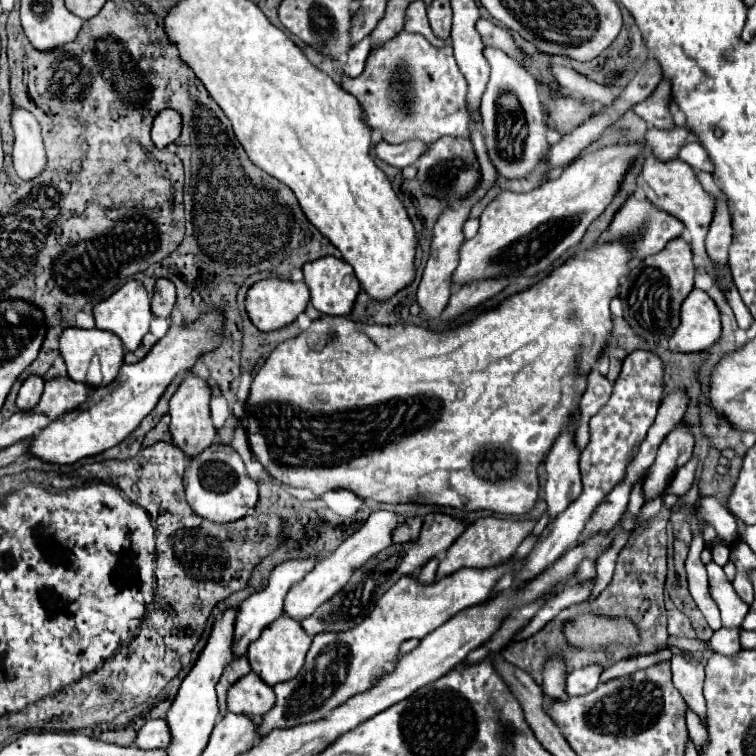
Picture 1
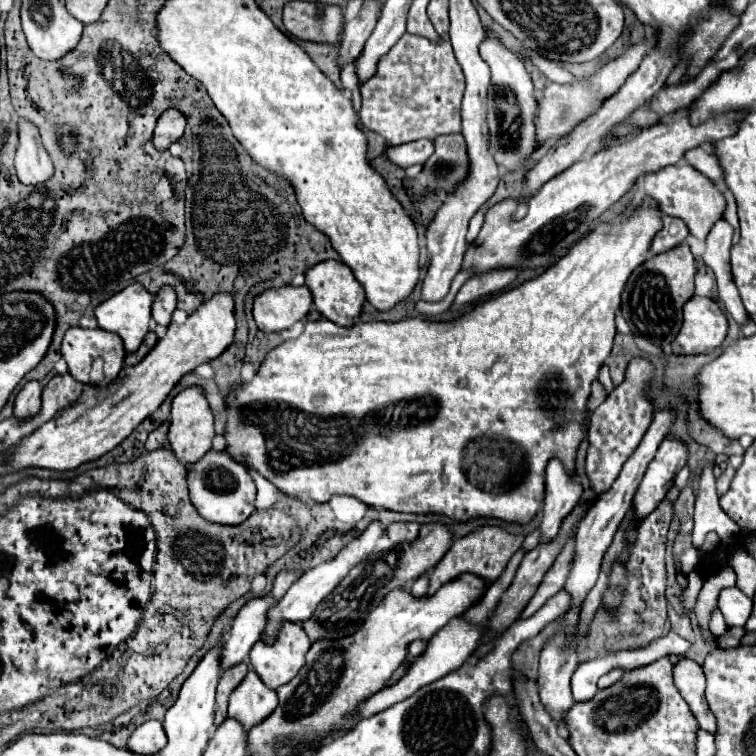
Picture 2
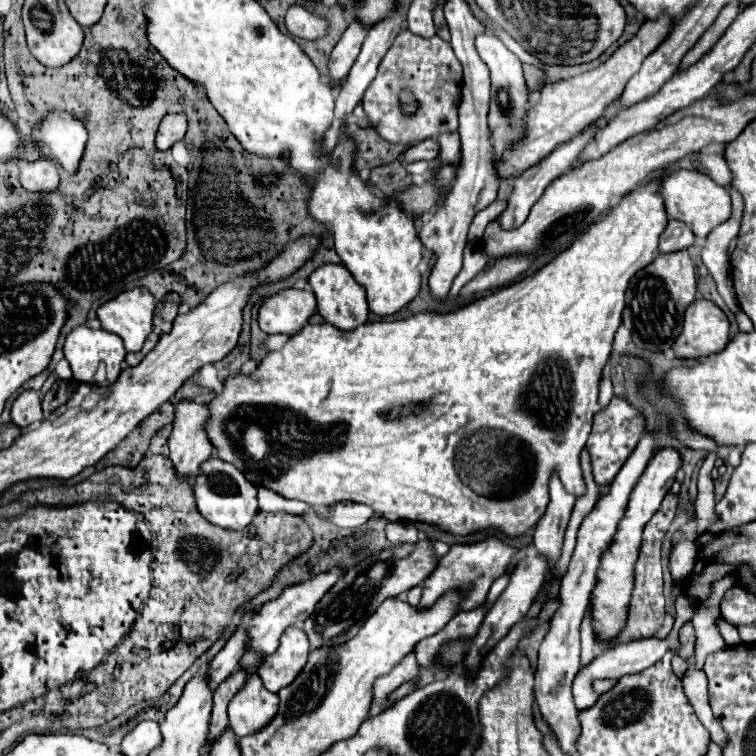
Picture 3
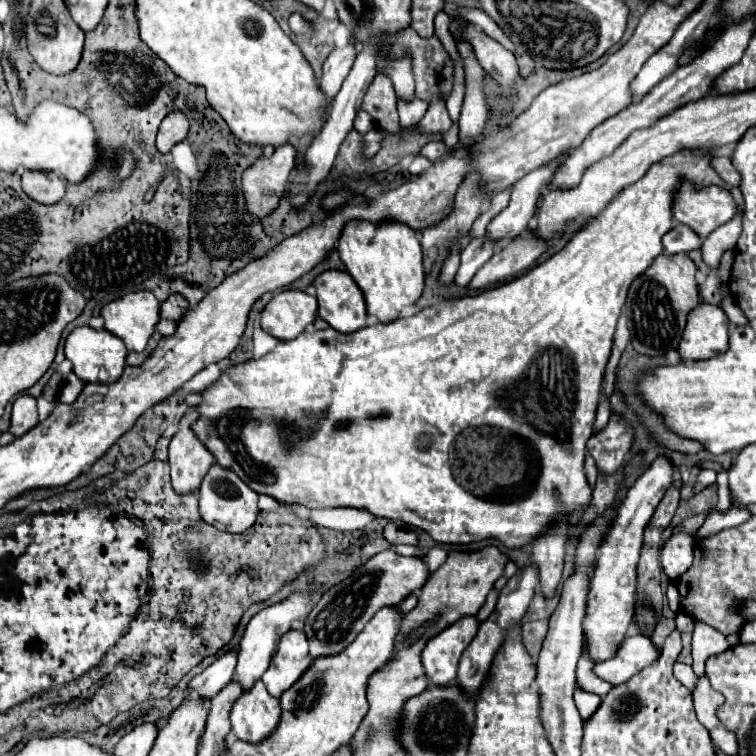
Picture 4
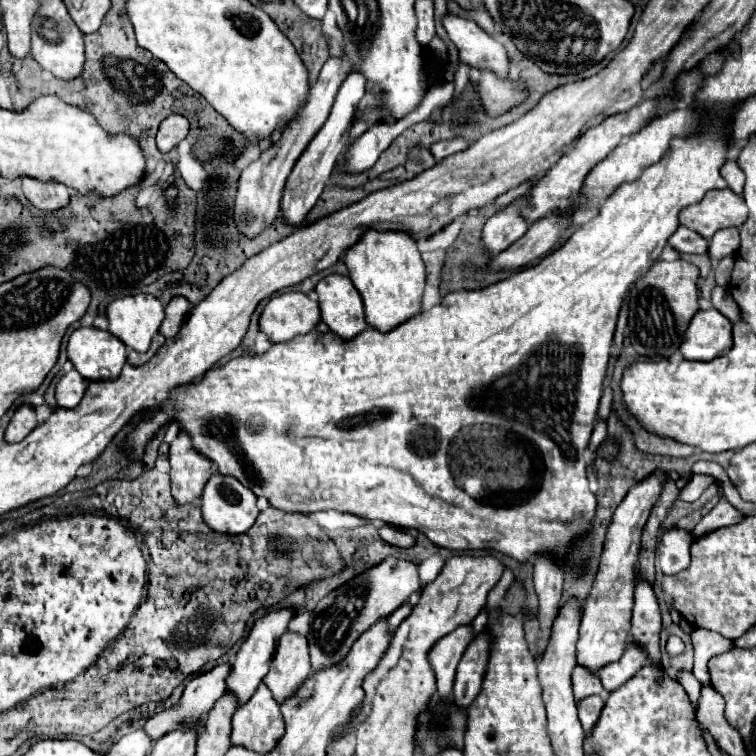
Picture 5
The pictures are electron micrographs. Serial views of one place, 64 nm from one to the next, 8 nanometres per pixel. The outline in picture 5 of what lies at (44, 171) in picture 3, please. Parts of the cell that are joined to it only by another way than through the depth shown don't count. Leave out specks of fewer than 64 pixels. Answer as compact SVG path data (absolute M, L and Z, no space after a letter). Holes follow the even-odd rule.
M22 176L22 190L26 198L40 210L58 210L68 204L72 190L66 184L56 184L56 180L32 180L32 176Z

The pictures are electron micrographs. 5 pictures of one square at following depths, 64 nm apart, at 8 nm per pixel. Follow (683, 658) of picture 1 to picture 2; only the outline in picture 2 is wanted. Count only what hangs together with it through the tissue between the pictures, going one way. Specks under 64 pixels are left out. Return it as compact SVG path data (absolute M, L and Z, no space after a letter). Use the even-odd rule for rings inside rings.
M680 656L676 666L674 666L674 684L678 688L678 692L684 696L684 700L688 702L692 714L696 716L700 728L708 730L708 732L716 732L716 722L714 716L706 704L704 698L704 672L702 666L696 664L690 658Z

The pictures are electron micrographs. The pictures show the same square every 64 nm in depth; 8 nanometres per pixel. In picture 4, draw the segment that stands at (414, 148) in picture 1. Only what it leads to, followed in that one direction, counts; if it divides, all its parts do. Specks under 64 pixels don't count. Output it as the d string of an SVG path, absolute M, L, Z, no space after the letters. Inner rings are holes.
M430 140L426 146L422 146L422 150L418 154L424 156L424 158L428 158L430 162L438 162L444 154L448 154L448 150L446 150L446 146L442 142Z

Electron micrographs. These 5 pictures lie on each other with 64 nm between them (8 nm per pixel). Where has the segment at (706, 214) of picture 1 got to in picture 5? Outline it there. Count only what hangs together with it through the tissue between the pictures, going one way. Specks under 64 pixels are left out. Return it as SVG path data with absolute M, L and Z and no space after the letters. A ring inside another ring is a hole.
M730 188L710 190L706 196L680 210L680 224L698 232L706 240L720 228L740 226L748 218L748 208L744 198L734 194Z

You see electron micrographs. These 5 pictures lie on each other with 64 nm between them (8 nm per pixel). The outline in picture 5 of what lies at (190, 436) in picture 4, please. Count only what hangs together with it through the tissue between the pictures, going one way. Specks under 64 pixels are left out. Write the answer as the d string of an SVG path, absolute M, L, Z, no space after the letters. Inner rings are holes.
M180 432L170 444L170 480L172 480L172 496L178 504L196 502L202 494L204 484L216 472L216 466L200 452L194 452L192 438L188 432Z

